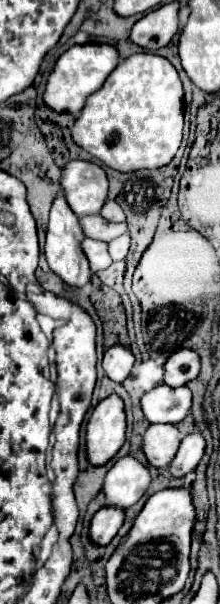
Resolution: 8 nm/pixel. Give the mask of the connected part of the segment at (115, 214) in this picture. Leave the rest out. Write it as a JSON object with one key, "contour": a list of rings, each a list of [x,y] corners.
{"contour":[[[105,201],[105,205],[103,205],[103,209],[101,209],[99,215],[101,215],[103,219],[107,219],[107,221],[113,221],[113,223],[125,221],[125,213],[123,213],[121,207],[117,207],[117,203],[113,203],[113,201]]]}

